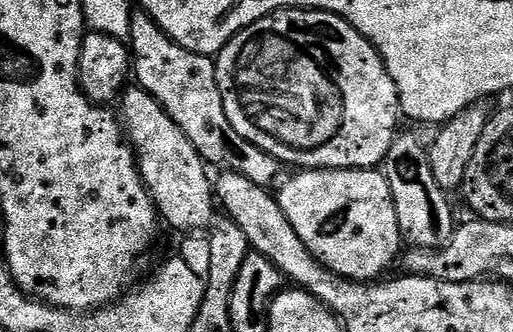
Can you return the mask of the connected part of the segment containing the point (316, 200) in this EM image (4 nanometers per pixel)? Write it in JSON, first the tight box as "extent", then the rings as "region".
{"extent":[277,168,404,282],"region":[[[333,168],[330,170],[299,170],[294,173],[296,176],[292,180],[287,180],[283,184],[283,189],[277,192],[277,199],[281,210],[285,210],[285,218],[289,218],[289,226],[297,230],[297,238],[305,242],[305,246],[311,251],[312,256],[316,256],[321,263],[333,274],[341,274],[347,280],[361,280],[364,282],[375,282],[386,277],[391,267],[396,267],[401,256],[401,249],[404,247],[403,235],[397,226],[397,210],[393,206],[393,194],[389,190],[389,182],[382,171],[370,168]]]}

